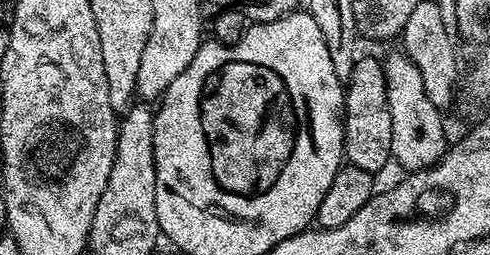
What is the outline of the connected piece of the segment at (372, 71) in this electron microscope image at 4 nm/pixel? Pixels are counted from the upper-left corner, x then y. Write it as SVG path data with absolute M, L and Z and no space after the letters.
M357 58L344 89L344 158L358 169L379 173L392 159L390 105L386 97L388 78L378 58Z

